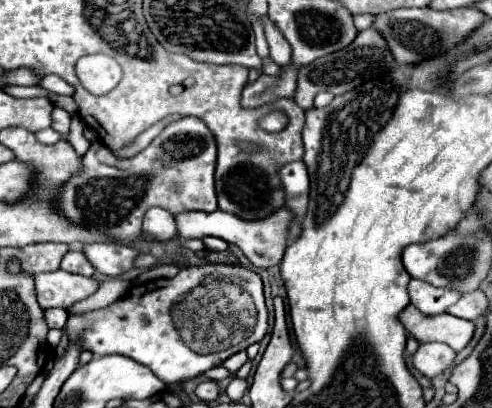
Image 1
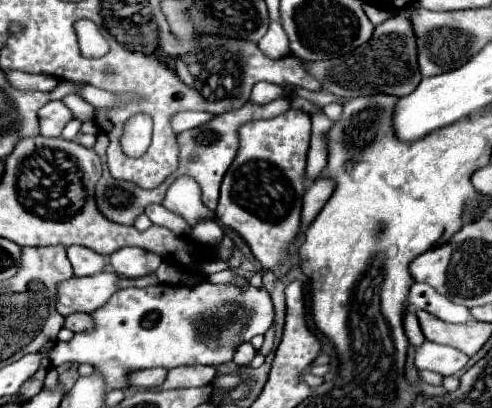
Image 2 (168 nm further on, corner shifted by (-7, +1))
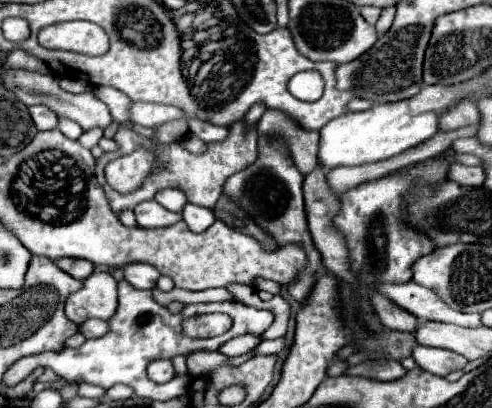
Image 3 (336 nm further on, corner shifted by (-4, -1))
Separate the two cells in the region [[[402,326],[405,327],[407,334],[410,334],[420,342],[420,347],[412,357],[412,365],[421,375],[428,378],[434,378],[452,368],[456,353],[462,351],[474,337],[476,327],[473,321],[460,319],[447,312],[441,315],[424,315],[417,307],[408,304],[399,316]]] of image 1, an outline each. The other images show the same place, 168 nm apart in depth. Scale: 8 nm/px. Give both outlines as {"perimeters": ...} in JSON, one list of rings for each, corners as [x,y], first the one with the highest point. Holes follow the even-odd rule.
{"perimeters":[[[[408,304],[399,316],[402,326],[422,343],[444,343],[453,351],[462,351],[474,337],[473,321],[460,319],[447,312],[441,315],[424,315],[417,307]]],[[[422,343],[412,357],[412,365],[421,375],[434,378],[452,368],[457,351],[444,343]]]]}

